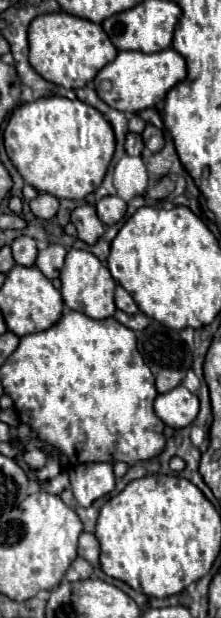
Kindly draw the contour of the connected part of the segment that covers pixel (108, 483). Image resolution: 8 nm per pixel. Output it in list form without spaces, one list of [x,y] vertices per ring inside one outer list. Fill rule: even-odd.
[[[84,463],[70,469],[72,493],[80,507],[90,507],[96,499],[114,489],[114,473],[108,463]]]

